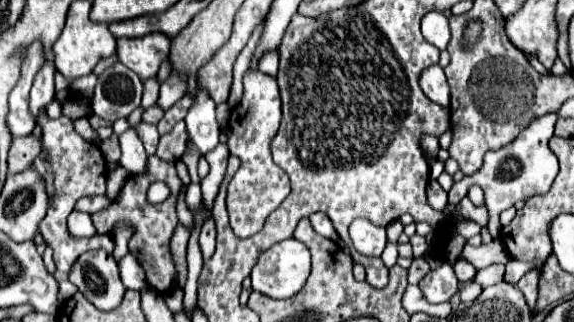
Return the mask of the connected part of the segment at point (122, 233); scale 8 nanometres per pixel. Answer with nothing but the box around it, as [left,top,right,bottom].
[111,225,133,262]

